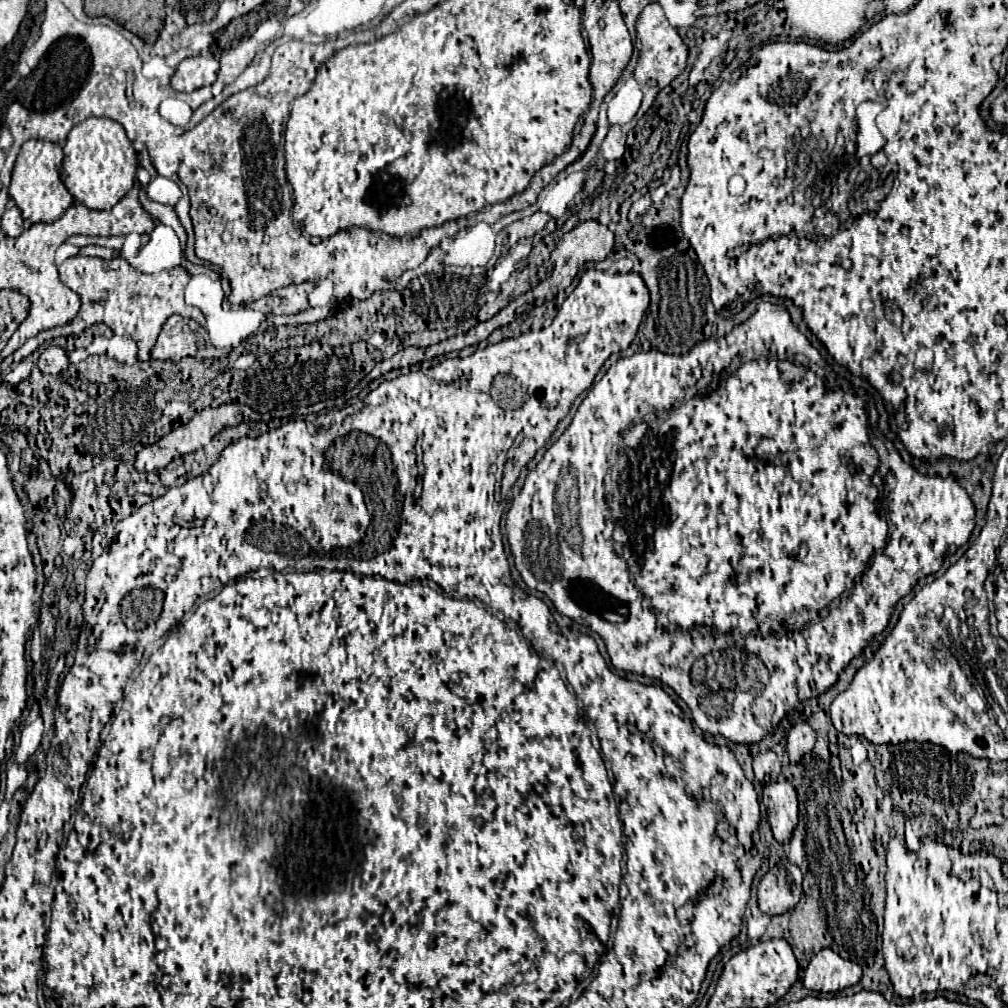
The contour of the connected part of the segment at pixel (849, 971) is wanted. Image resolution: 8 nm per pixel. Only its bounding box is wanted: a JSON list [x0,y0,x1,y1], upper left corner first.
[802,948,862,992]

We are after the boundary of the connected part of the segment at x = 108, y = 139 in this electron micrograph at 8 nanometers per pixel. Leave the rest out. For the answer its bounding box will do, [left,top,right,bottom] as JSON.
[62,118,138,210]

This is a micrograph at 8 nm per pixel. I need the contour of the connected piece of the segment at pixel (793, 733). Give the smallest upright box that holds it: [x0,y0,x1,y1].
[786,722,816,762]

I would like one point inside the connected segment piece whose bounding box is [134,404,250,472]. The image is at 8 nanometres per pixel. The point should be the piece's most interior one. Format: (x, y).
(205, 425)

